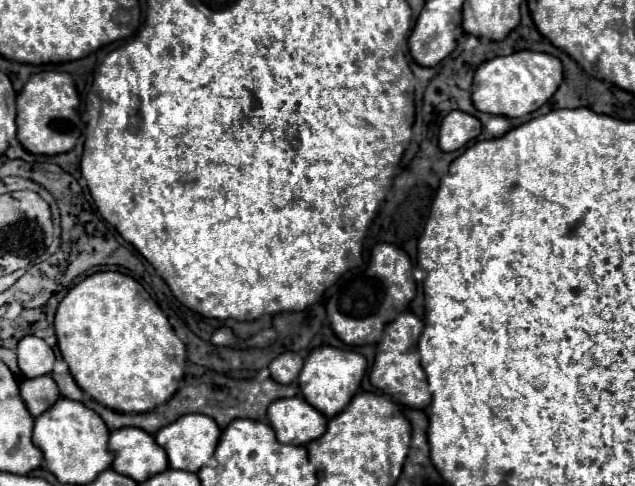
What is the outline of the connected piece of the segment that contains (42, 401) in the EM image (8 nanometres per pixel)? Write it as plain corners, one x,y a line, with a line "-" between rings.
50,375
24,379
20,383
20,395
32,417
38,417
40,413
50,409
60,399
58,385
52,381

